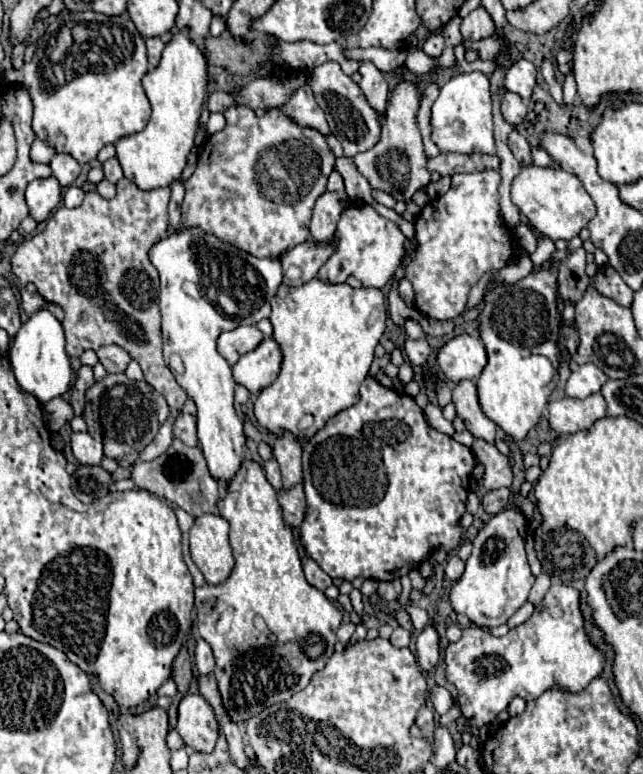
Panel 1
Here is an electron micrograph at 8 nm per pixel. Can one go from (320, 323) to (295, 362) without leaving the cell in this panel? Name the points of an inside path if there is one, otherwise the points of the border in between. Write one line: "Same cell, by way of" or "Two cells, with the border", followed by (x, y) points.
Same cell, by way of (301, 364)

